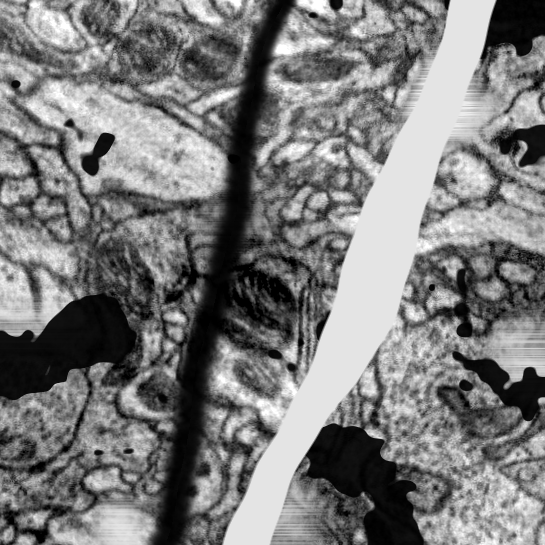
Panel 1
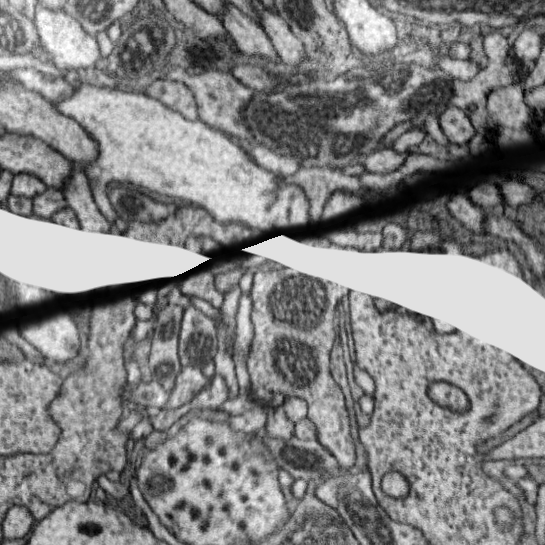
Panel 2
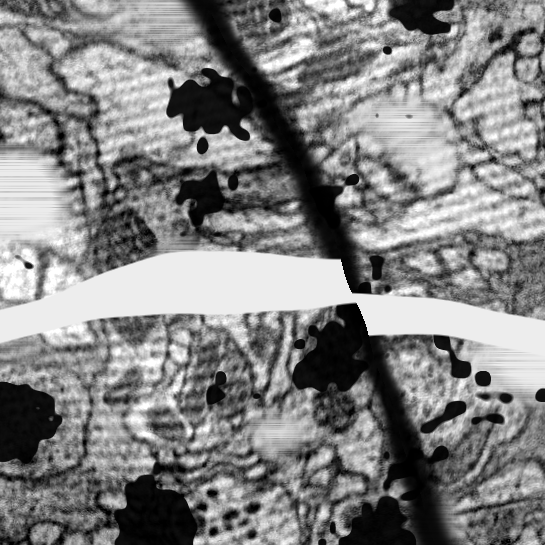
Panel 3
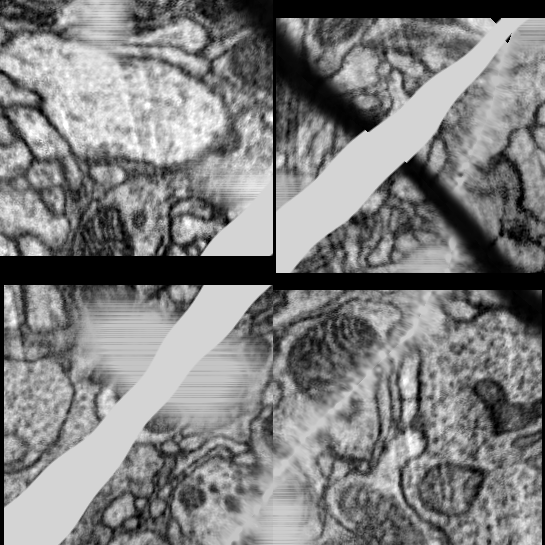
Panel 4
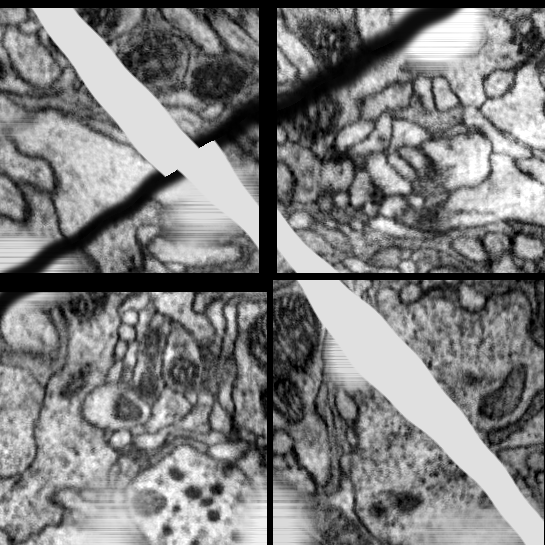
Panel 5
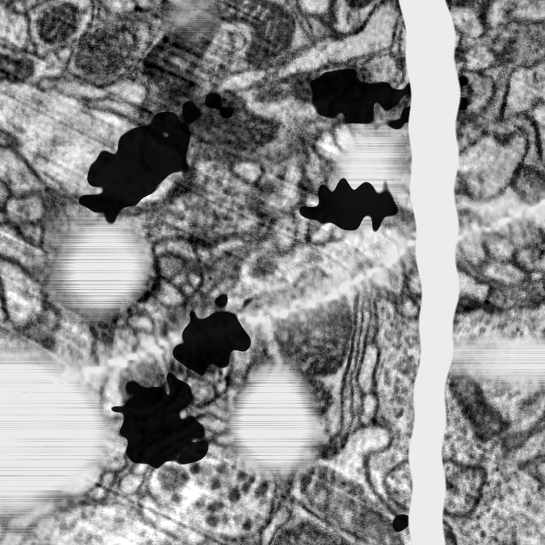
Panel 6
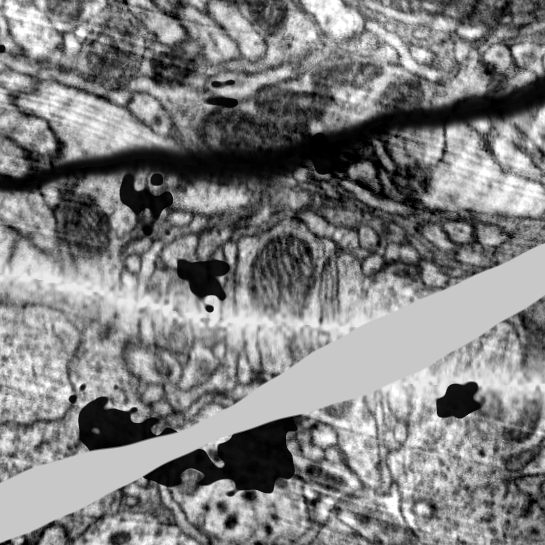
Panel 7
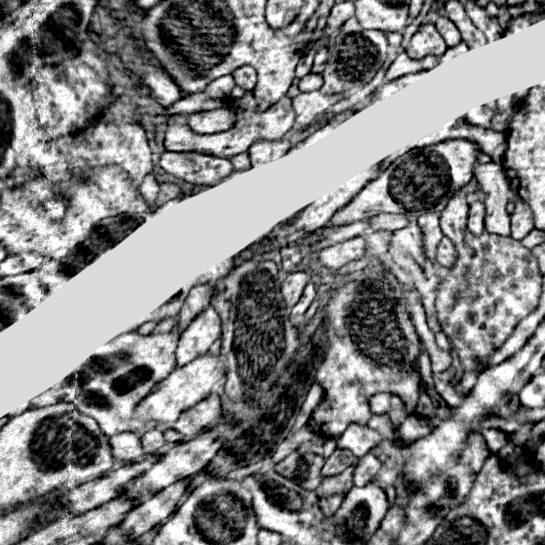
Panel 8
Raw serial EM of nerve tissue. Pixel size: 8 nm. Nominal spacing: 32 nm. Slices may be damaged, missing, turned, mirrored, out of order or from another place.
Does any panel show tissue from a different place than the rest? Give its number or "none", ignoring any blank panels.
8

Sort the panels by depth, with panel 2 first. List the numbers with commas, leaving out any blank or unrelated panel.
2, 7, 5, 3, 1, 4, 6

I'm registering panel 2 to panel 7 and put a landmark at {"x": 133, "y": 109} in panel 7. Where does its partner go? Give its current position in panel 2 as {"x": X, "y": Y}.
{"x": 166, "y": 100}

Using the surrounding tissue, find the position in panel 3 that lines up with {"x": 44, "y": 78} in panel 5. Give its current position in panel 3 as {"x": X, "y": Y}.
{"x": 103, "y": 14}

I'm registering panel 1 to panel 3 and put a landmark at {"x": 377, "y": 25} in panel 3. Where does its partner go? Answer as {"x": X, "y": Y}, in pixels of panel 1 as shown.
{"x": 368, "y": 35}

